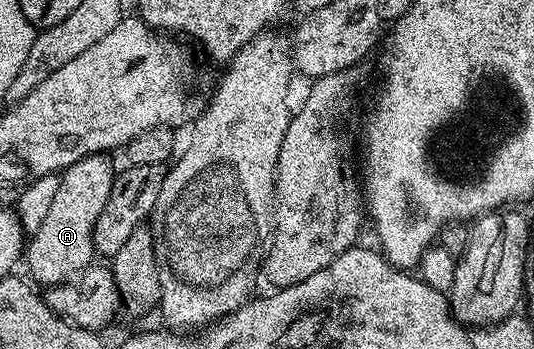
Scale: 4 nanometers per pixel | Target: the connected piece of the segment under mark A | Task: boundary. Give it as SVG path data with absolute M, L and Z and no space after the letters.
M105 152L88 154L83 160L60 171L59 192L55 192L54 200L47 211L46 218L43 219L43 224L39 224L39 228L28 239L23 251L24 265L29 265L28 277L38 287L48 288L58 286L60 282L72 282L94 261L95 220L99 220L99 212L103 212L111 196L115 177L113 162L109 158L112 157Z

